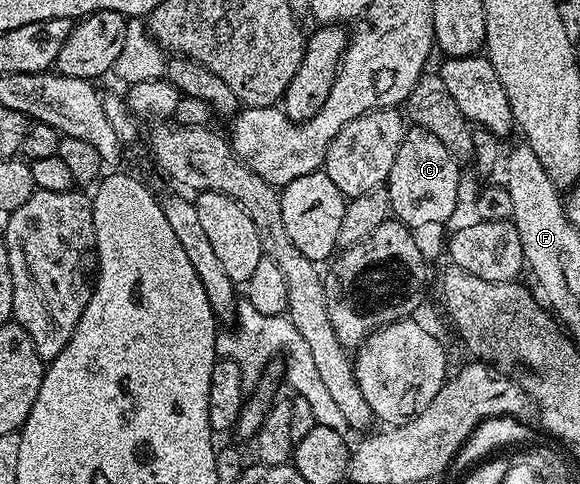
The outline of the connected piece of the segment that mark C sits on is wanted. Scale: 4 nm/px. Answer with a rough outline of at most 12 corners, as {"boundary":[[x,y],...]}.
{"boundary":[[409,126],[388,174],[391,214],[409,229],[444,223],[461,164]]}

